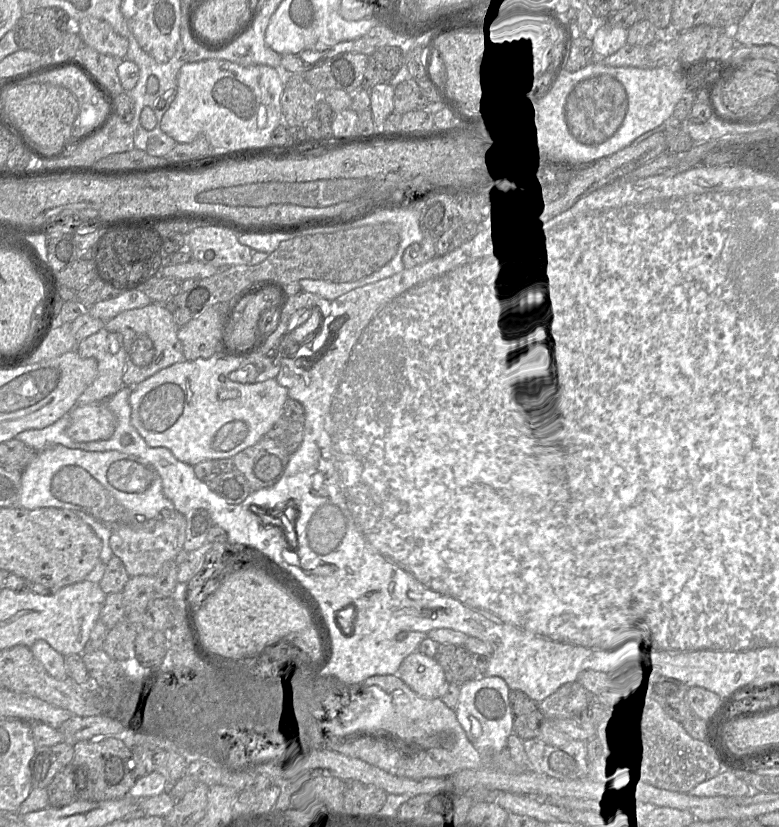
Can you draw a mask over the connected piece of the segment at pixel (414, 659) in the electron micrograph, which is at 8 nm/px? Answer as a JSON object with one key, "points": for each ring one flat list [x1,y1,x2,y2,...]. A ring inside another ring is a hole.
{"points":[[419,651,410,654,397,675,415,693,426,699,441,698,448,688,445,673,435,658]]}

